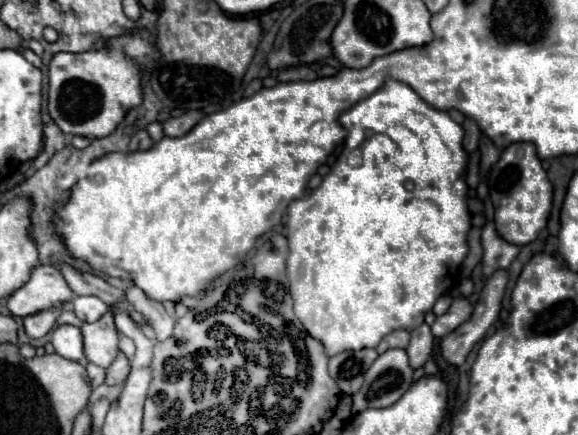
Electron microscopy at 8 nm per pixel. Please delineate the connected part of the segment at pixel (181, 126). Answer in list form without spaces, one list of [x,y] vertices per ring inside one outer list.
[[[190,110],[182,116],[176,116],[176,118],[168,118],[162,122],[162,128],[164,128],[164,134],[170,136],[170,138],[178,138],[178,136],[184,136],[186,132],[190,132],[190,128],[194,128],[200,120],[202,120],[202,112],[196,112],[196,110]]]

